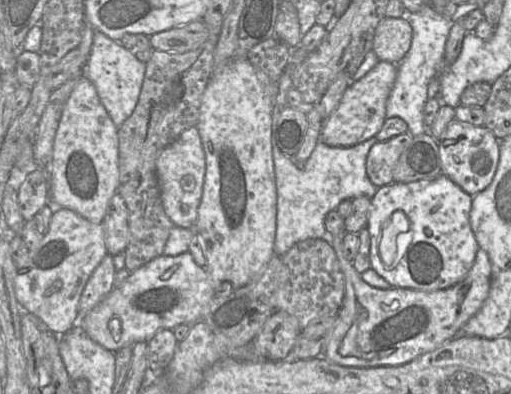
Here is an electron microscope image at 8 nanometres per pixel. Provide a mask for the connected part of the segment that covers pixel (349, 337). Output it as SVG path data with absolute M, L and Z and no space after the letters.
M345 234L330 237L330 243L340 263L345 278L345 293L335 324L325 345L322 357L346 367L374 368L400 366L413 361L429 351L435 350L453 339L462 327L482 307L488 297L491 279L491 263L486 251L478 249L474 263L459 283L437 291L419 291L407 288L378 289L364 282L351 261L343 253Z

